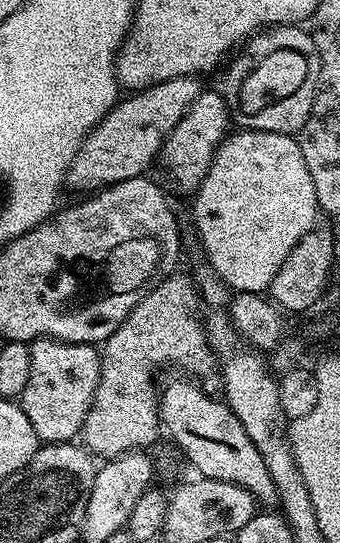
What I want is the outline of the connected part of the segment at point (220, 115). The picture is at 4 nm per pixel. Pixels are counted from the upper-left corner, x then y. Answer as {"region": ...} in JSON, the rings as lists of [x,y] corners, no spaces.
{"region":[[[203,89],[194,103],[188,108],[186,115],[172,128],[160,151],[160,162],[166,165],[168,173],[182,190],[193,192],[204,180],[208,168],[214,159],[218,146],[225,140],[230,126],[230,110],[226,102],[214,90]]]}

